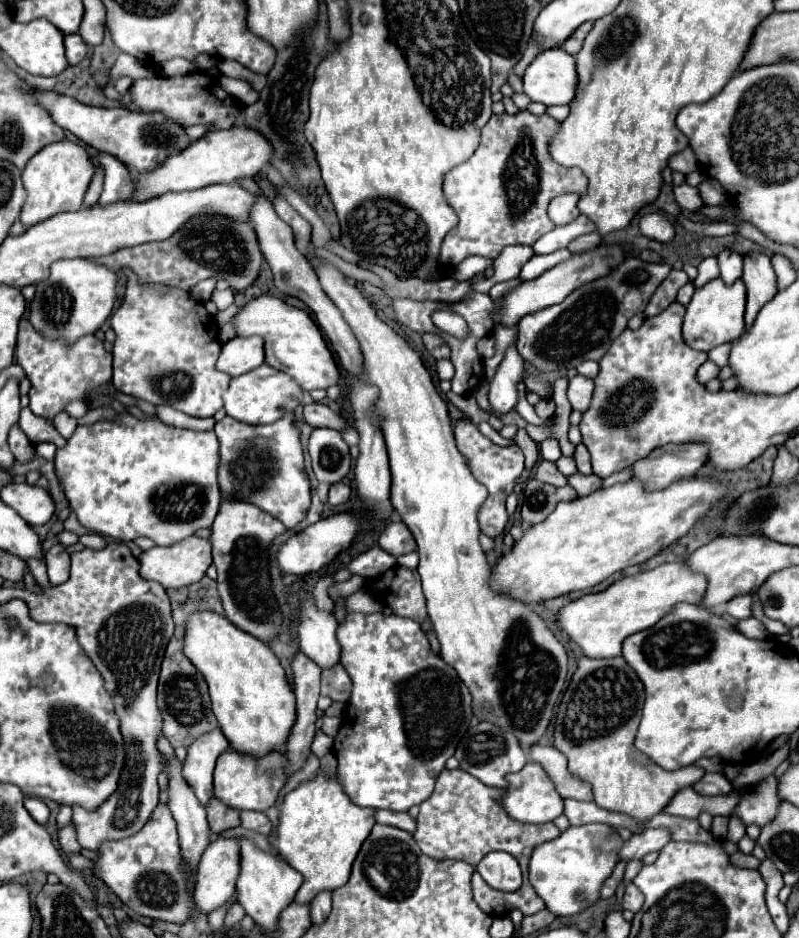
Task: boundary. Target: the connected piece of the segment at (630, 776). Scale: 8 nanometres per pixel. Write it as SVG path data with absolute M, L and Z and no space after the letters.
M581 657L557 711L553 741L569 759L569 773L591 785L599 807L629 815L639 825L645 825L661 813L679 789L691 787L705 775L705 771L695 765L679 771L665 771L635 749L633 739L639 727L643 701L643 683L623 657Z

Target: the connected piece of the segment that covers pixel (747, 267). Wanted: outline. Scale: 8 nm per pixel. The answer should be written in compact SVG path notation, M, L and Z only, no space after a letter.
M761 251L747 253L743 259L743 281L747 287L745 325L749 329L759 309L777 293L777 277L771 265L771 257Z

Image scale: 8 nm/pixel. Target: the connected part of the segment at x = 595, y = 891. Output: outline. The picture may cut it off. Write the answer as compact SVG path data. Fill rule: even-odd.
M591 823L569 827L561 833L559 839L545 841L533 849L529 861L529 881L551 913L575 915L599 901L599 889L605 877L609 877L617 865L621 847L623 839L611 825Z

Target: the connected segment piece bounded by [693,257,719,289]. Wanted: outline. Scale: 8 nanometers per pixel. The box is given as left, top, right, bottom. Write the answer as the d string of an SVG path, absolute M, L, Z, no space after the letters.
M707 257L697 269L699 269L699 275L697 275L697 279L693 281L693 285L695 285L697 289L703 287L707 281L719 277L719 267L717 267L717 259L715 259L715 257Z

